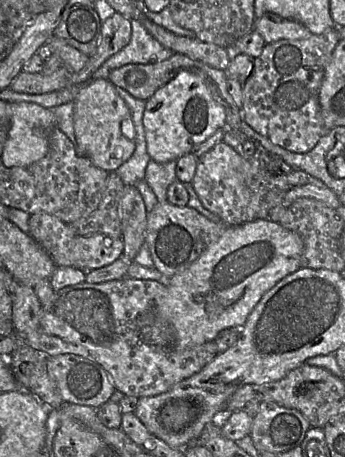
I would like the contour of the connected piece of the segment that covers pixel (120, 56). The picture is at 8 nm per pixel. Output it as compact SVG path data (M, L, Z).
M136 19L131 20L131 37L128 44L112 55L90 79L81 84L77 94L90 81L109 79L112 70L127 64L149 64L164 61L174 53L153 38Z

